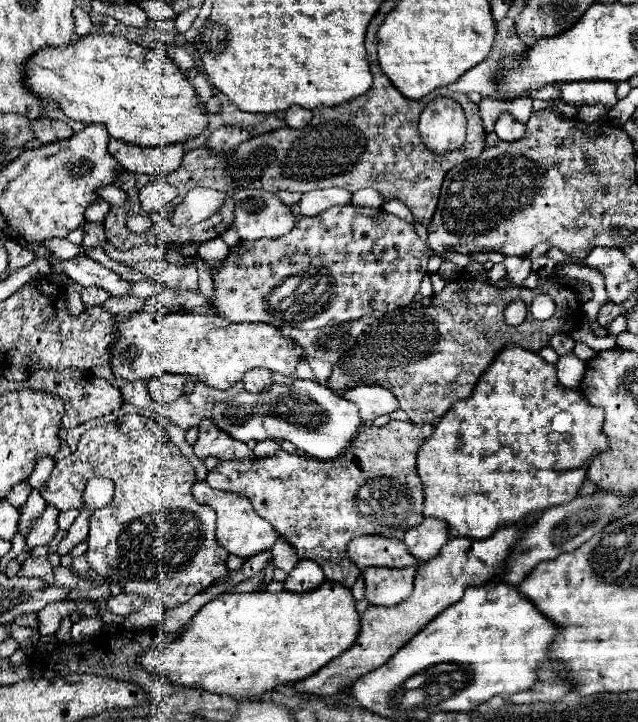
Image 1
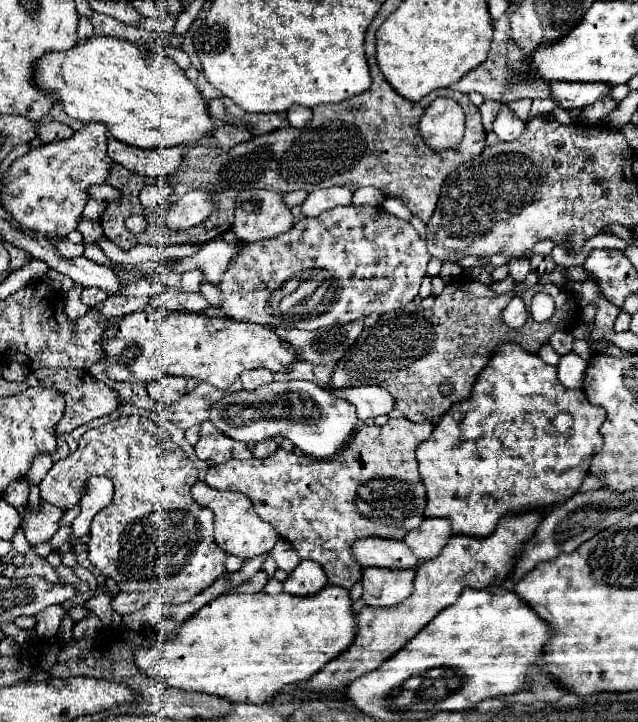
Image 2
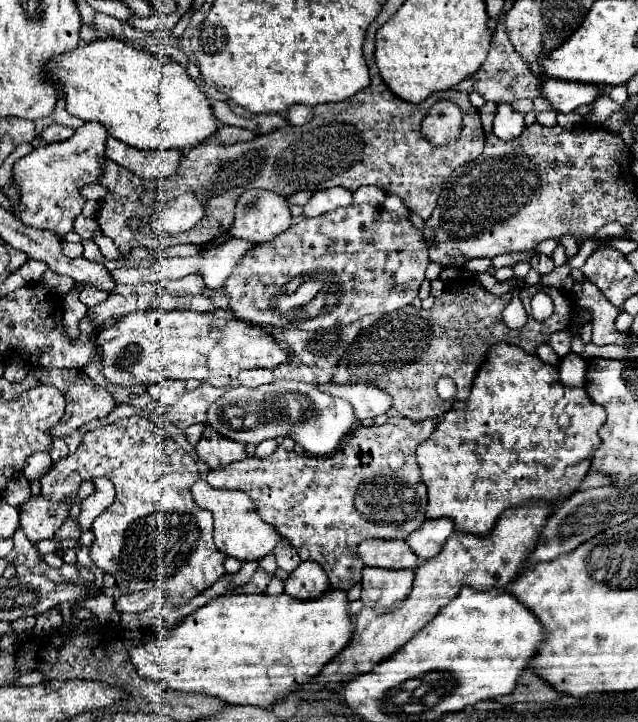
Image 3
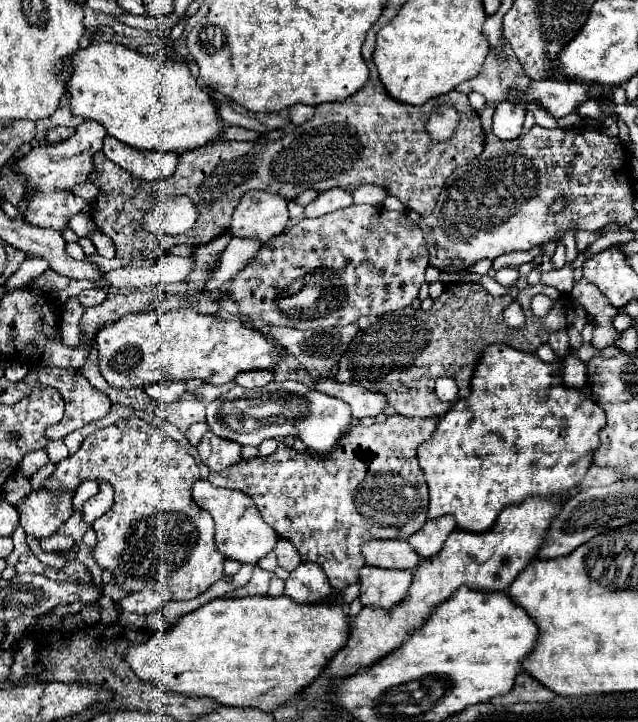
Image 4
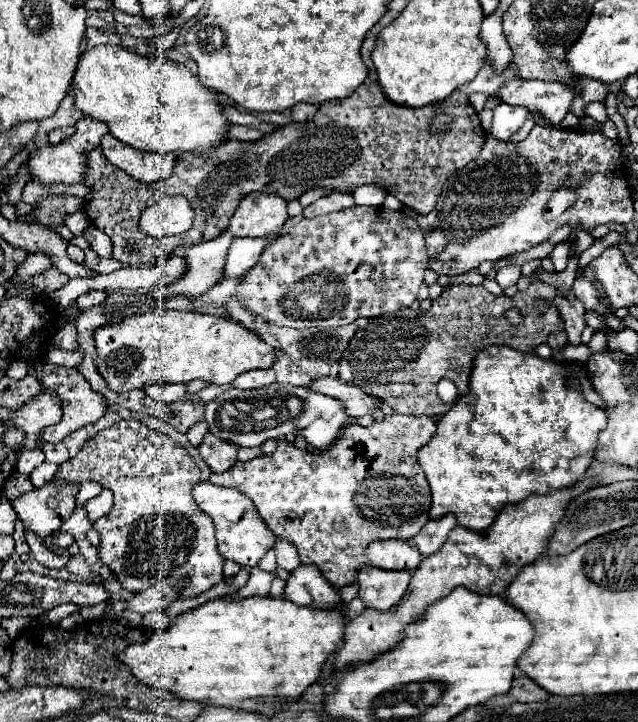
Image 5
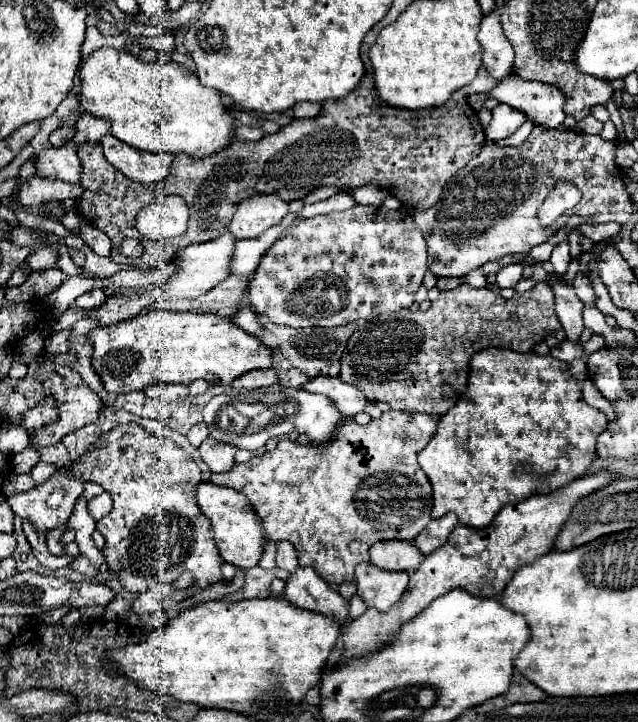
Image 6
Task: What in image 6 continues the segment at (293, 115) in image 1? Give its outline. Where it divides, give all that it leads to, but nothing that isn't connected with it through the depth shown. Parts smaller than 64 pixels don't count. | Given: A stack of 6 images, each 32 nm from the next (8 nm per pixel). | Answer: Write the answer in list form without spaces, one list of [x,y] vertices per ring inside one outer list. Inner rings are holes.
[[[298,102],[292,112],[294,112],[294,118],[298,120],[306,120],[306,118],[312,118],[316,116],[316,112],[320,112],[322,104],[316,104],[316,102]]]

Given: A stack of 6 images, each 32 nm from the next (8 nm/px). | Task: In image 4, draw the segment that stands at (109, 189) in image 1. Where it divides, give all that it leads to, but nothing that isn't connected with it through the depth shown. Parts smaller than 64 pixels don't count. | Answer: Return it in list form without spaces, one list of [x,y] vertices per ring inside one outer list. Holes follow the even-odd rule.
[[[80,184],[80,186],[76,186],[76,188],[72,188],[72,192],[74,194],[78,194],[80,198],[84,198],[86,202],[92,202],[92,198],[98,194],[98,190],[96,190],[96,186],[94,184]]]

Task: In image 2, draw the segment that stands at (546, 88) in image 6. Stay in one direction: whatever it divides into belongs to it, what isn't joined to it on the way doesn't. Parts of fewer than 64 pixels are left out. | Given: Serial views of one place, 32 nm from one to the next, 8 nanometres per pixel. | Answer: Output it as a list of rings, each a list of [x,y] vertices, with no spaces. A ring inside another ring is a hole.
[[[556,82],[548,84],[552,100],[562,108],[562,110],[574,110],[574,108],[584,108],[594,104],[600,98],[610,96],[610,88],[606,84],[568,84],[568,82]]]

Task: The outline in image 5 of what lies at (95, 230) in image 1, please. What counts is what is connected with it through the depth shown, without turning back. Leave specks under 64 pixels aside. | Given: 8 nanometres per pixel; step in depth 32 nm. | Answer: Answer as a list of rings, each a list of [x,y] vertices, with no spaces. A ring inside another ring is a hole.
[[[76,212],[76,214],[68,214],[64,218],[64,224],[68,226],[68,230],[74,234],[74,236],[82,236],[82,232],[90,226],[88,218],[84,216],[84,212]]]

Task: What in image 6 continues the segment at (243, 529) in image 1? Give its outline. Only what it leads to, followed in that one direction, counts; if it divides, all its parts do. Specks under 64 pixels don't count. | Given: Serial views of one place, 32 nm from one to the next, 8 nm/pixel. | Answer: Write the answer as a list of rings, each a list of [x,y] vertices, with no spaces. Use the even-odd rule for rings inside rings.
[[[202,482],[198,486],[198,506],[202,514],[210,520],[214,530],[214,540],[220,550],[224,562],[234,564],[238,568],[252,568],[258,564],[262,556],[262,546],[268,542],[262,534],[262,528],[256,520],[256,512],[252,510],[248,498],[232,488],[216,486],[212,482]]]

